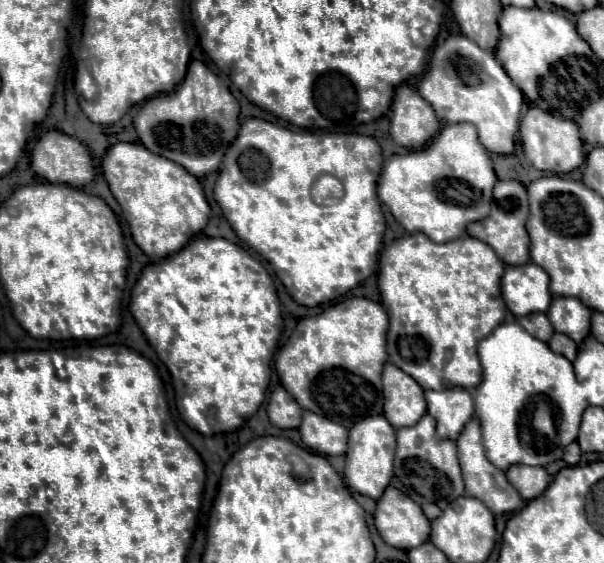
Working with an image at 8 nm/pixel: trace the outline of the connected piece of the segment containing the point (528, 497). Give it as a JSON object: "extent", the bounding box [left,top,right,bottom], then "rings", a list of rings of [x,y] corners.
{"extent":[506,467,550,501],"rings":[[[510,467],[506,471],[506,479],[516,487],[524,501],[532,501],[542,495],[550,483],[550,475],[544,467]]]}

